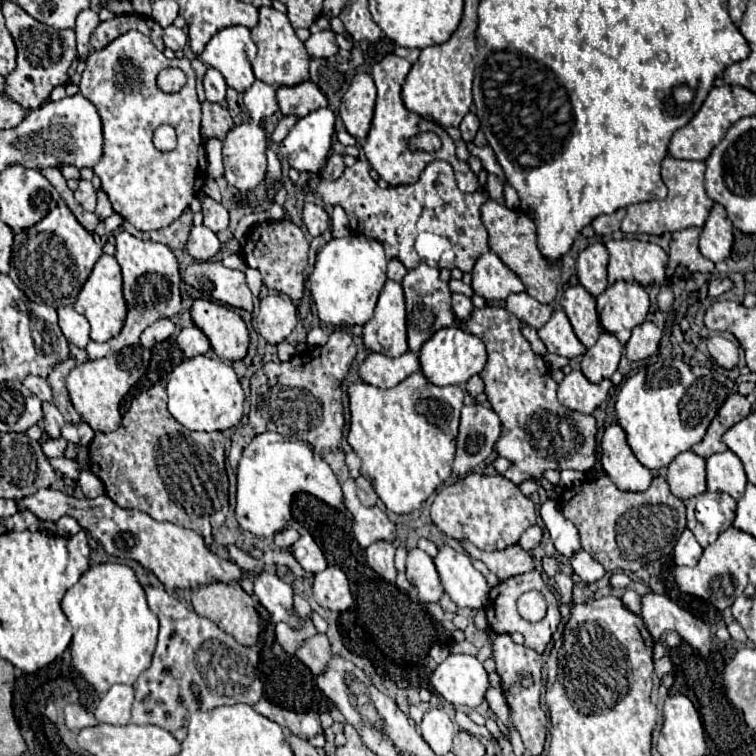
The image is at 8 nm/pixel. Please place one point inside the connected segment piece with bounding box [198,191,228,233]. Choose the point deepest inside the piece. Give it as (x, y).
(215, 216)

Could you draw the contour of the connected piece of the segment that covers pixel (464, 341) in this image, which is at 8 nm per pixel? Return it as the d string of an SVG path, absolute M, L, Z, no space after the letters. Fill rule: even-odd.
M458 325L440 329L420 349L420 371L430 383L438 387L466 383L472 375L478 375L482 371L484 363L486 363L484 343L472 333L466 333L464 329L460 329Z

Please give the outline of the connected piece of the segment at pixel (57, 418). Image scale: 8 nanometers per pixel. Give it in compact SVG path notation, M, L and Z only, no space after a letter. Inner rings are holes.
M42 403L42 409L44 409L44 431L48 433L50 439L60 437L60 429L66 423L62 413L52 403Z

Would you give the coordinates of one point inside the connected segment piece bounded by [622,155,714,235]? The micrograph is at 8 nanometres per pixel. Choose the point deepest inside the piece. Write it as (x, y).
(687, 205)

